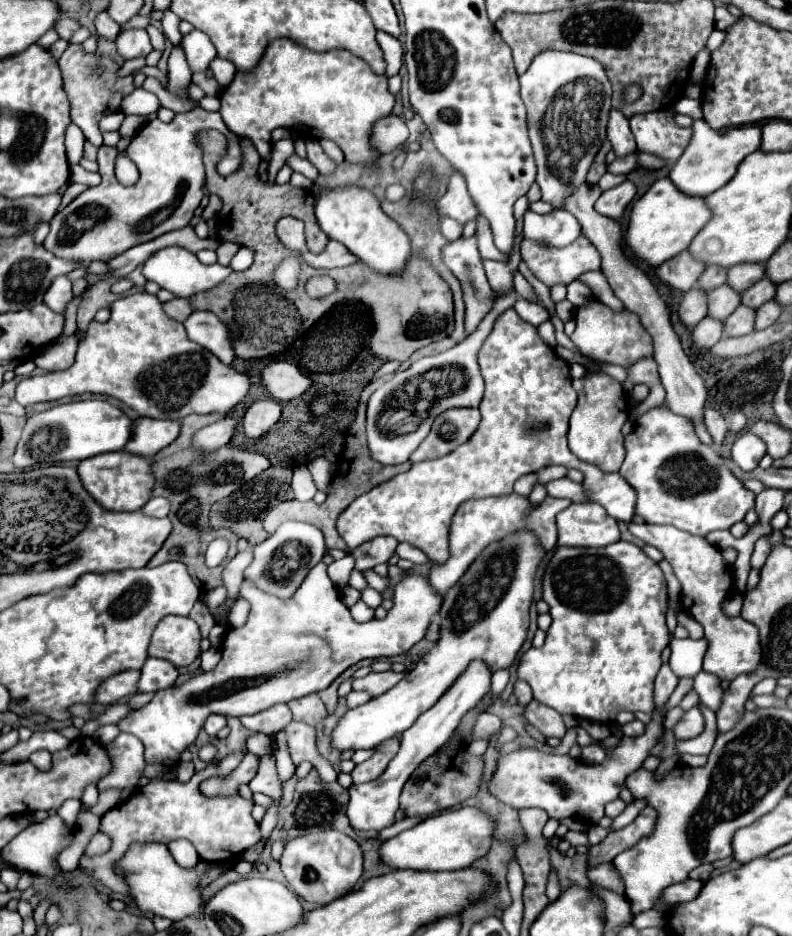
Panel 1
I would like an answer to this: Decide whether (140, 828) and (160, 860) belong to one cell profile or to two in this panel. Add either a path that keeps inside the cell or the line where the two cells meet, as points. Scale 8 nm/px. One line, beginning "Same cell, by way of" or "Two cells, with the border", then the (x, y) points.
Two cells, with the border (116, 864), (124, 856), (125, 851), (128, 851), (131, 843), (141, 841), (143, 843), (157, 842), (167, 845)

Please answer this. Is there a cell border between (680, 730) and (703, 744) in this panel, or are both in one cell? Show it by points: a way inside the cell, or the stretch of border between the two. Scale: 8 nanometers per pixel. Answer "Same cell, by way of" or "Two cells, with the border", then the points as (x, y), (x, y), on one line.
Two cells, with the border (679, 742), (690, 741), (704, 732), (705, 718), (699, 705)

